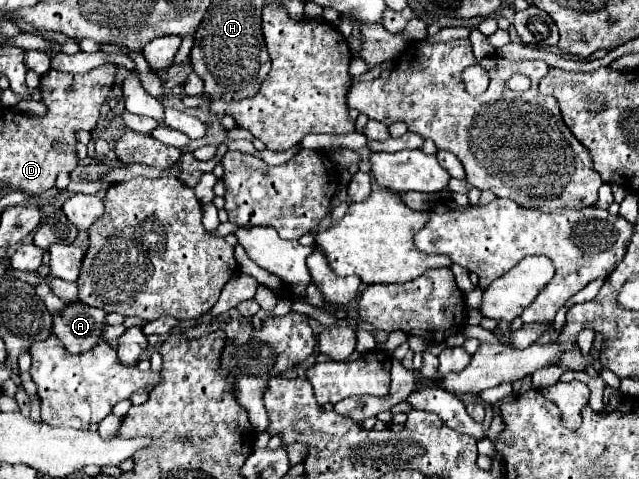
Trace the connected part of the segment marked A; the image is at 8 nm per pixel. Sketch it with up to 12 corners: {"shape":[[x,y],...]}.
{"shape":[[75,302],[53,316],[53,332],[71,354],[101,342],[105,316]]}

